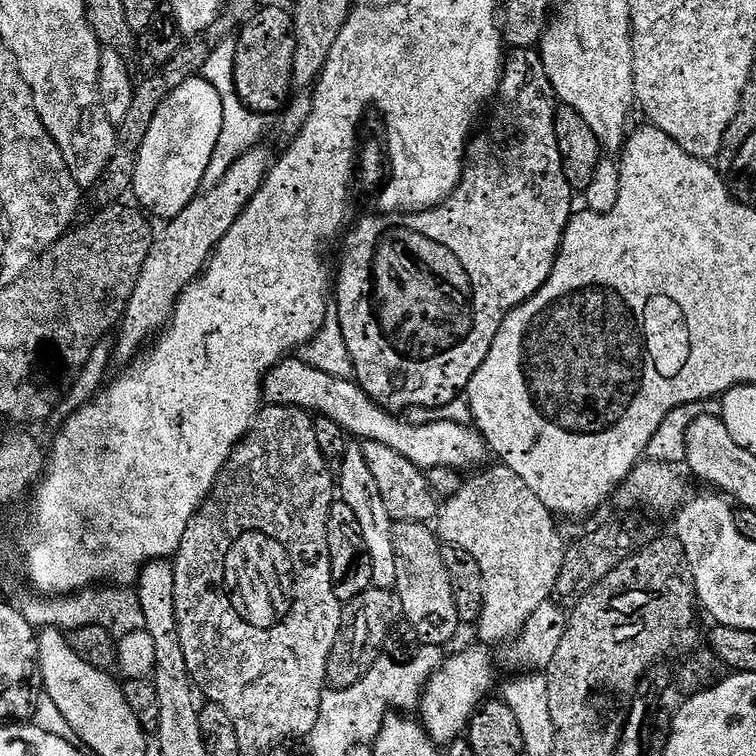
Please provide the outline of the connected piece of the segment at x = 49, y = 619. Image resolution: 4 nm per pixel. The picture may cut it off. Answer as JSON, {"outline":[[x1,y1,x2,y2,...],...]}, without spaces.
{"outline":[[93,586,67,596,36,599,40,600,28,600,22,604,24,617,35,630,58,628,69,634,80,627,96,626,119,638,144,628,139,595,124,586]]}

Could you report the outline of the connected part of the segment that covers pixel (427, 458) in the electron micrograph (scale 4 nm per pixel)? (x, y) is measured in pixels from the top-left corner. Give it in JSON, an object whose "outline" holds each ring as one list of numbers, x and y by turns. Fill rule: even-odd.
{"outline":[[296,358,281,360,264,376,262,396,269,405,299,408,300,411,317,417,325,416,330,423,357,436,360,442,378,442,382,446,390,446,390,450,396,450,398,454,402,454,402,458,421,470,461,468,462,471,471,473,473,470,483,469,489,463,487,460,490,460,490,449,475,427,439,419,428,425,418,425,415,422,407,424,400,420,404,418,375,404,355,379,331,377,309,364,307,359,292,359]]}

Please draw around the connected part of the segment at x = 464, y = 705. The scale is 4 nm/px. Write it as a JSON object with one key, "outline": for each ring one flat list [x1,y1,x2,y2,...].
{"outline":[[468,648,457,656,449,655,432,673,423,696,420,697,419,719,428,737,438,746,445,746,459,732,461,735,467,729,473,716,481,711,480,703,487,698,488,691,492,688,492,660,483,652,485,649,480,648]]}

